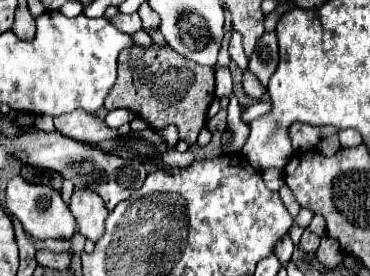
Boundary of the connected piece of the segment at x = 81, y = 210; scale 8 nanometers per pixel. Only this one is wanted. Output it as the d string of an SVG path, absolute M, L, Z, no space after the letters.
M75 189L69 209L77 221L77 231L85 239L97 243L97 239L105 233L105 219L109 215L103 199L93 191Z

